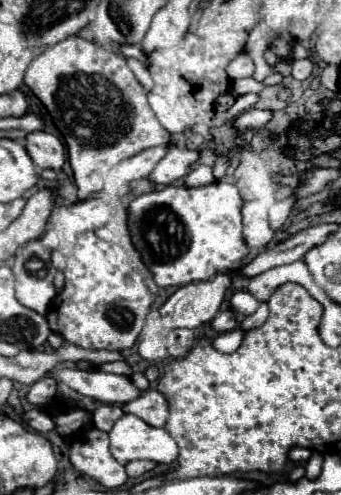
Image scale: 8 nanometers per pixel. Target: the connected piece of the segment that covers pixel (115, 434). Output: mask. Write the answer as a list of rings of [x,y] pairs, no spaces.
[[[123,414],[109,432],[111,454],[117,462],[153,460],[157,464],[171,464],[177,458],[175,440],[163,430],[145,424],[133,414]]]

